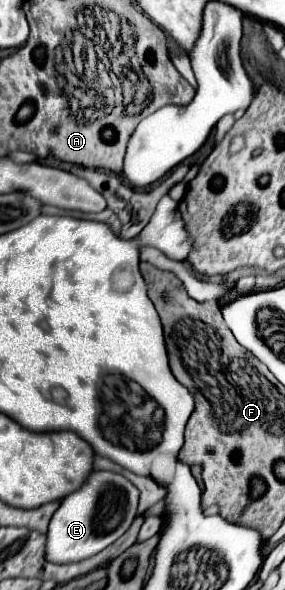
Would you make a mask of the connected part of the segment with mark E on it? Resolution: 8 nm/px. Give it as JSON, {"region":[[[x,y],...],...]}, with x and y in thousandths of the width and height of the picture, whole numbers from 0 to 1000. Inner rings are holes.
{"region":[[[323,798],[281,829],[218,846],[204,866],[175,880],[168,917],[161,917],[161,947],[175,954],[267,954],[295,951],[379,924],[393,924],[477,876],[484,859],[484,829],[428,805],[393,798]],[[337,832],[344,832],[344,863],[337,863]]]}

